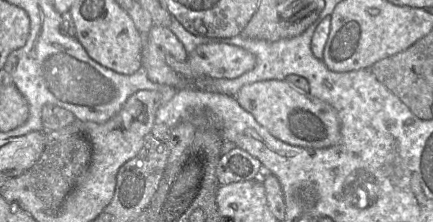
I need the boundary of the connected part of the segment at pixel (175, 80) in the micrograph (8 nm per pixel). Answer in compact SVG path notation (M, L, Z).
M153 26L150 36L142 51L142 67L148 78L157 84L181 89L191 86L192 82L183 79L166 63L166 56L171 55L180 62L188 60L188 53L170 28Z

